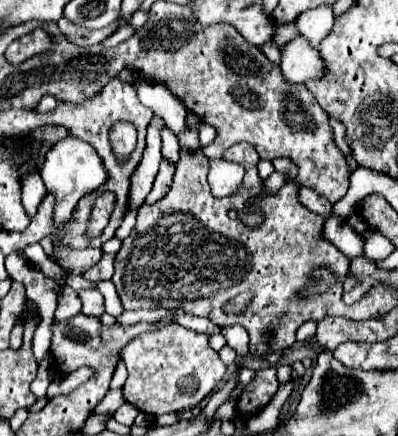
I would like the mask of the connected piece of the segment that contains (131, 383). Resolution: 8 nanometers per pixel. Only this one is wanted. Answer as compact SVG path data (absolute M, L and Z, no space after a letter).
M170 324L132 340L122 350L122 360L128 368L128 380L122 388L124 400L148 416L198 406L226 374L226 364L220 360L218 352L210 348L208 338L208 334Z

